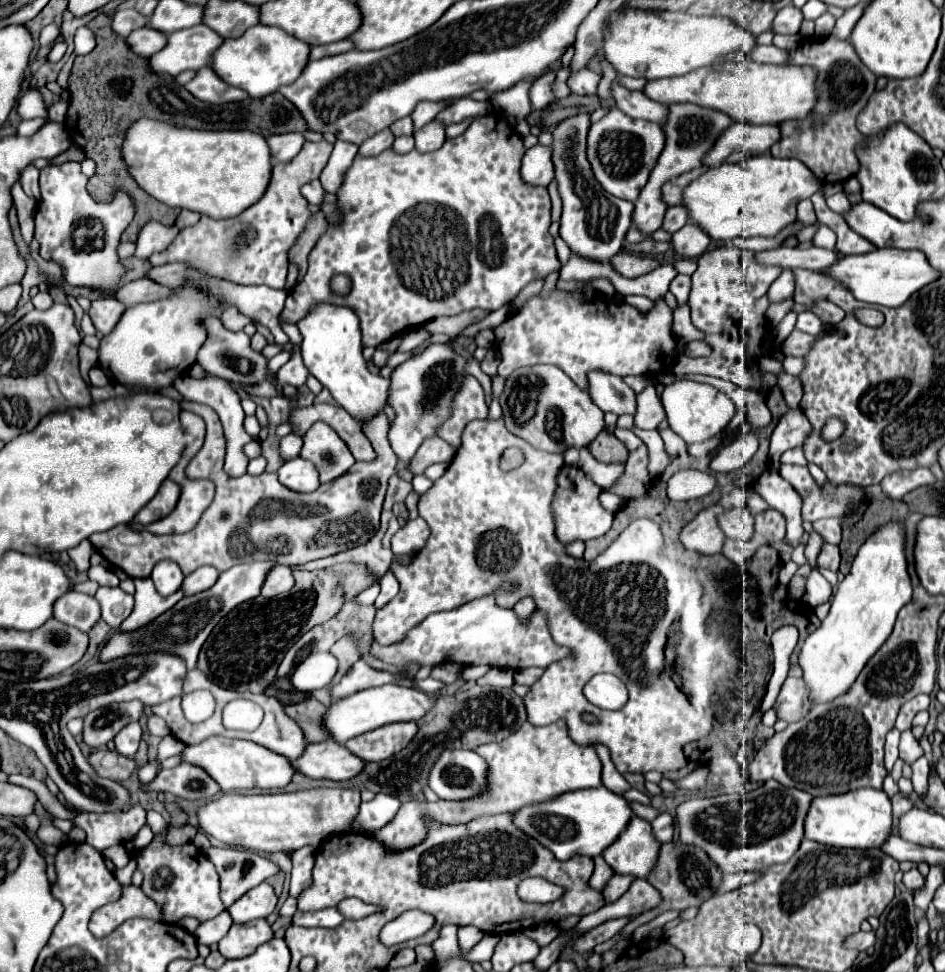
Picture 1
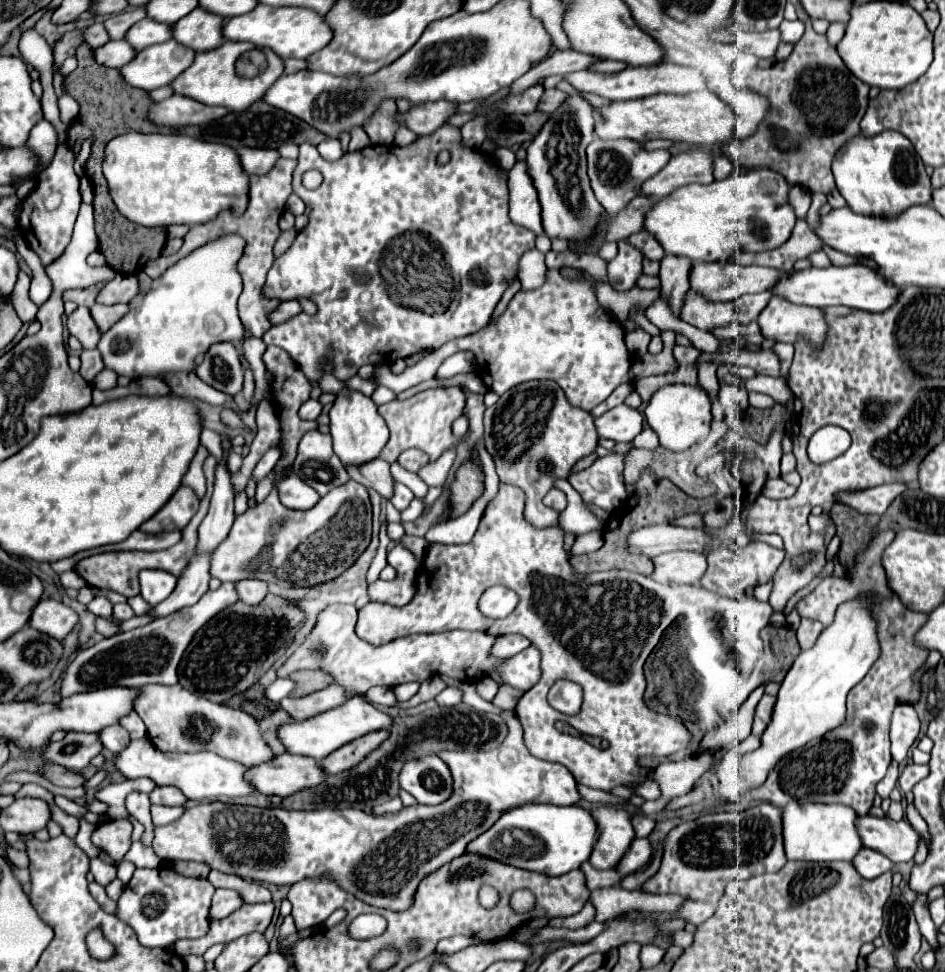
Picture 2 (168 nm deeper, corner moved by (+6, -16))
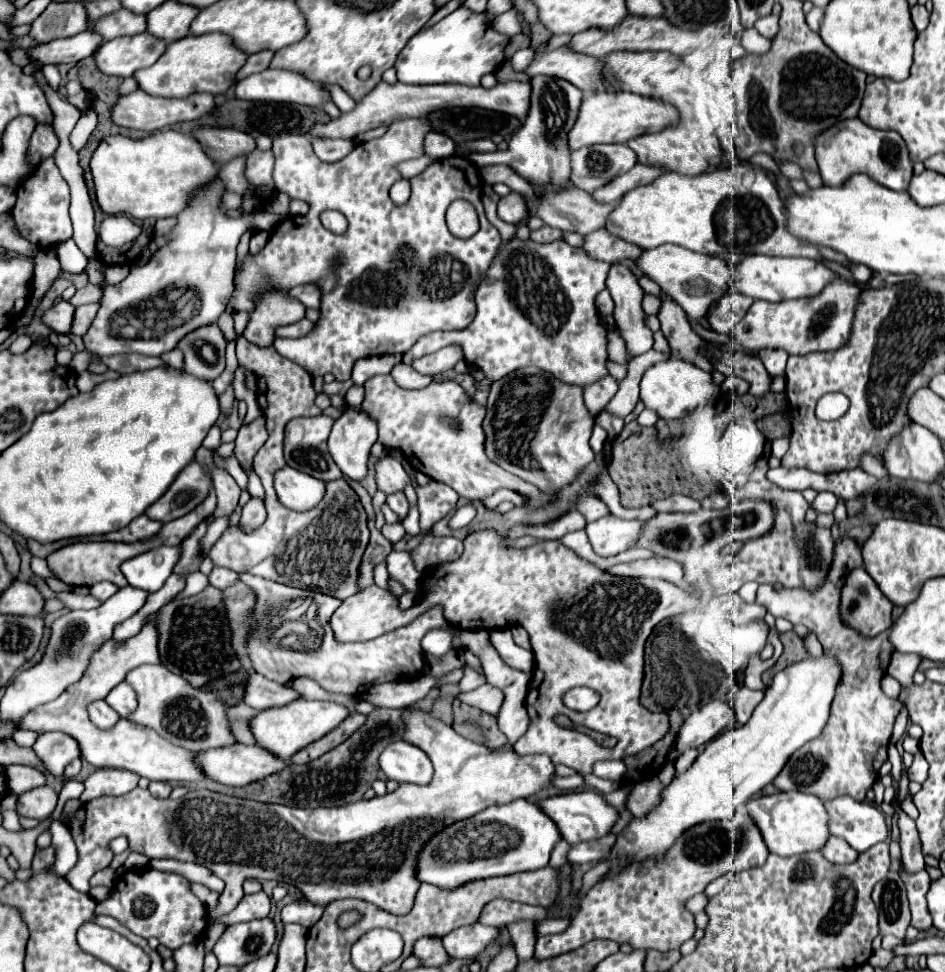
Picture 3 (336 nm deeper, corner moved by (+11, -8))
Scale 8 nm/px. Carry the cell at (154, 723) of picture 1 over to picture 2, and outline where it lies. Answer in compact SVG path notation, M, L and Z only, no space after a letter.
M131 712L131 714L129 714L129 716L125 716L125 718L121 718L121 722L119 722L119 724L129 732L131 740L141 740L141 738L145 738L145 736L147 736L145 724L143 724L143 720L141 720L135 712Z

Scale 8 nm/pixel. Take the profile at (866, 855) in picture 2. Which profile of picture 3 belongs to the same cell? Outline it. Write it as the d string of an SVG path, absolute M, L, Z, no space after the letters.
M830 836L828 844L824 844L824 848L820 850L824 858L828 858L834 864L850 864L858 858L858 852L854 848L850 848L850 844L842 838Z

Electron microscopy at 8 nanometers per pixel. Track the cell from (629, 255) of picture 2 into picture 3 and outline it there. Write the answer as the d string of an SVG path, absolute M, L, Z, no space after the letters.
M622 264L610 266L606 288L614 300L614 322L620 332L630 358L648 352L654 344L652 330L646 326L646 314L642 310L644 292L638 286L636 276Z

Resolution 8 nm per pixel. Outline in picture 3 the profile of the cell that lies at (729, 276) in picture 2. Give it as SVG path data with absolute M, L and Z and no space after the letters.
M664 244L660 248L652 248L652 250L644 250L644 254L638 256L636 266L640 268L640 272L644 276L648 276L650 280L654 280L668 296L676 298L676 302L684 308L684 312L698 322L698 318L706 316L706 312L710 310L710 306L716 304L716 300L720 300L726 292L728 286L732 282L732 266L716 256L704 256L674 244Z

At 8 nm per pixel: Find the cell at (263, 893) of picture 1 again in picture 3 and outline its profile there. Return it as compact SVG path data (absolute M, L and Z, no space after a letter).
M266 892L250 894L250 896L244 896L240 904L218 922L224 922L230 926L236 922L250 922L254 918L266 918L270 914L270 906L272 906L272 900L266 896Z

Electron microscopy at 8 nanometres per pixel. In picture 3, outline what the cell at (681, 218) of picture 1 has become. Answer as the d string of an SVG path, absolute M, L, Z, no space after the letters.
M606 230L590 232L588 236L584 236L582 246L584 246L584 252L588 252L588 256L592 256L594 260L608 262L608 264L622 262L622 260L636 260L642 254L638 246L618 240L610 236Z

